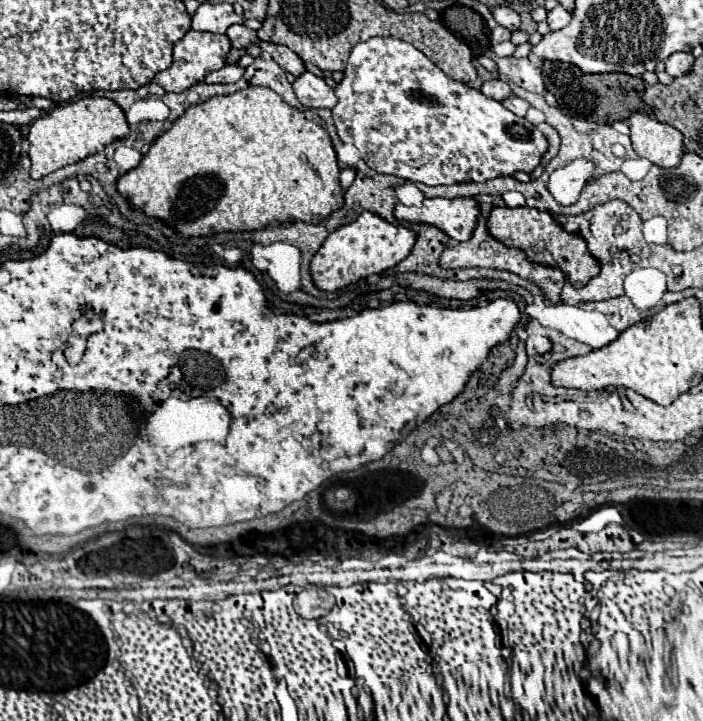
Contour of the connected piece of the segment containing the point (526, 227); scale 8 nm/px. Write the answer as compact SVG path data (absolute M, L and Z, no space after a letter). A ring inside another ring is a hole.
M495 207L489 215L489 233L509 247L523 249L531 261L561 267L567 273L567 279L575 287L583 287L591 277L599 275L601 265L589 253L587 243L581 235L567 233L549 211L539 211L531 207Z

